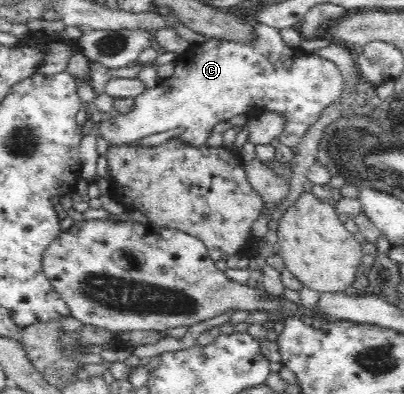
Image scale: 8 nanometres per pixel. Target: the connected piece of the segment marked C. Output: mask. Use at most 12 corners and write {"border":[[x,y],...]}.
{"border":[[276,30],[207,39],[101,122],[108,146],[179,127],[197,148],[231,117],[283,121],[294,153],[323,113],[366,119],[382,99]]}

